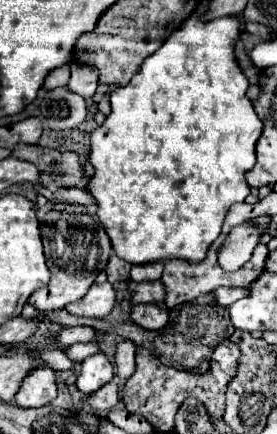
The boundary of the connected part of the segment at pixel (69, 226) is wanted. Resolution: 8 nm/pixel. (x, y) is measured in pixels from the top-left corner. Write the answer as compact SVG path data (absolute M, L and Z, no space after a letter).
M63 188L57 190L53 200L49 204L37 208L37 218L39 218L39 228L41 228L41 240L43 240L43 250L45 258L51 270L51 280L45 288L35 290L29 296L29 304L49 312L63 308L69 302L77 302L89 286L95 282L97 274L105 270L109 256L111 256L111 240L105 234L101 222L93 212L89 212L87 202L93 198L77 188Z

